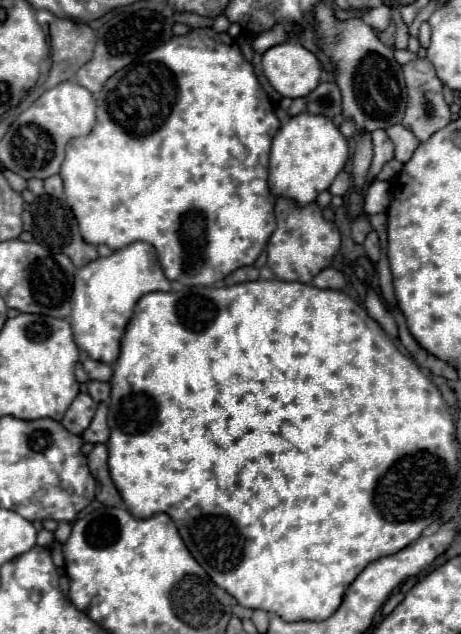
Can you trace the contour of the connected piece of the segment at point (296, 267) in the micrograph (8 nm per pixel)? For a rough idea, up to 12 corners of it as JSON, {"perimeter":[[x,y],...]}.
{"perimeter":[[313,201],[275,203],[267,265],[309,283],[341,245]]}

